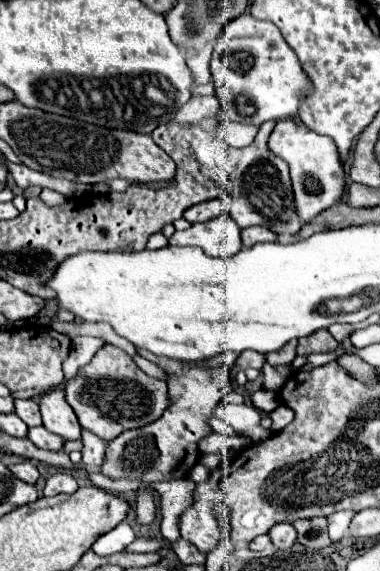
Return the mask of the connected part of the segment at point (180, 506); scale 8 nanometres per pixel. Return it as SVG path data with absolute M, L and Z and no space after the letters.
M170 480L154 484L154 490L160 494L162 506L162 534L172 544L180 538L178 518L192 504L194 482L192 480Z

